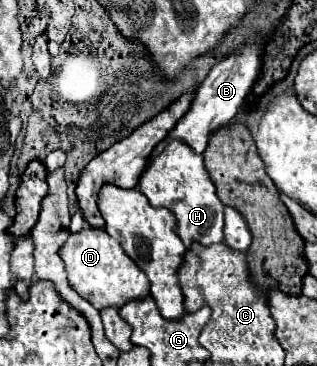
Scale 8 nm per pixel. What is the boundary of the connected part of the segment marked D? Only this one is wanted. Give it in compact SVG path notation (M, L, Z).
M85 225L79 233L71 233L69 239L59 249L61 259L65 261L69 285L85 297L93 307L121 307L131 299L141 299L149 295L149 279L137 267L137 263L123 251L123 247L113 241L103 229Z

